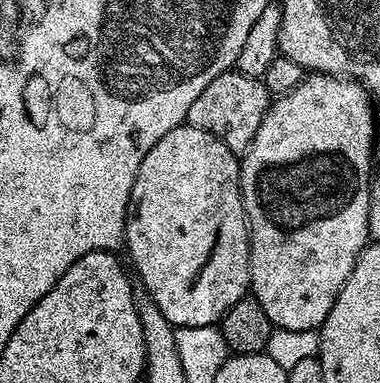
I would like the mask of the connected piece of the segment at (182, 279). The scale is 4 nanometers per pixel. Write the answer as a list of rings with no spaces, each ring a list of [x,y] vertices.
[[[185,123],[185,124],[183,124],[183,125],[179,125],[179,126],[178,126],[178,127],[174,127],[174,131],[166,131],[166,135],[162,135],[162,139],[158,139],[158,143],[154,143],[154,147],[150,147],[150,152],[149,152],[149,153],[148,153],[148,154],[146,154],[146,159],[142,159],[142,163],[141,163],[141,164],[140,164],[140,166],[139,166],[139,167],[138,167],[138,175],[137,175],[137,176],[136,176],[136,178],[135,178],[135,179],[134,179],[134,187],[133,187],[133,188],[132,188],[132,190],[131,190],[131,191],[130,191],[130,203],[129,203],[129,204],[128,204],[128,214],[127,214],[127,215],[126,215],[126,227],[125,227],[125,228],[124,228],[124,245],[125,245],[125,246],[126,246],[126,250],[127,250],[127,249],[128,249],[128,257],[129,257],[129,259],[130,259],[130,260],[132,260],[132,265],[133,265],[133,266],[132,266],[132,265],[131,265],[131,268],[132,268],[132,269],[133,269],[133,270],[134,270],[134,273],[135,273],[135,269],[134,269],[134,268],[136,268],[136,273],[137,273],[137,275],[138,275],[138,276],[140,276],[140,281],[141,281],[141,283],[142,283],[142,284],[144,284],[144,285],[141,285],[141,286],[142,286],[142,289],[143,289],[143,292],[146,292],[146,293],[148,293],[148,294],[149,294],[149,295],[151,295],[151,296],[152,296],[152,298],[153,298],[153,299],[154,299],[154,303],[158,303],[158,308],[159,308],[159,309],[160,309],[160,310],[162,310],[162,315],[166,315],[166,319],[167,319],[167,320],[168,320],[168,321],[169,321],[169,323],[171,323],[171,324],[172,324],[172,326],[174,326],[174,327],[179,327],[179,328],[181,328],[181,329],[185,329],[185,328],[186,328],[186,327],[206,327],[206,326],[207,326],[207,325],[216,325],[216,324],[217,324],[217,322],[219,322],[219,320],[220,320],[220,318],[221,318],[221,317],[223,317],[223,315],[224,315],[224,313],[225,313],[225,312],[226,312],[226,311],[230,311],[230,307],[234,307],[234,303],[238,303],[238,302],[239,302],[239,301],[241,301],[241,300],[242,300],[242,298],[243,298],[243,297],[247,297],[247,296],[249,296],[249,293],[250,293],[250,286],[251,286],[251,283],[252,283],[252,276],[251,276],[251,275],[250,275],[250,259],[249,259],[249,258],[248,258],[248,243],[249,243],[249,240],[248,240],[248,218],[247,218],[247,217],[245,217],[245,215],[244,215],[244,200],[243,200],[243,199],[242,199],[242,195],[241,195],[241,194],[240,194],[240,163],[239,163],[239,160],[238,160],[238,157],[237,157],[237,154],[234,154],[234,153],[232,153],[232,152],[231,152],[231,151],[230,151],[230,147],[226,147],[226,143],[222,143],[222,142],[221,142],[221,141],[220,141],[220,140],[218,140],[218,138],[217,138],[217,137],[215,137],[215,136],[214,136],[214,135],[210,135],[210,131],[202,131],[202,130],[201,130],[201,129],[199,129],[199,128],[198,128],[198,127],[194,127],[194,126],[193,126],[193,125],[189,125],[189,124],[187,124],[187,123]]]

